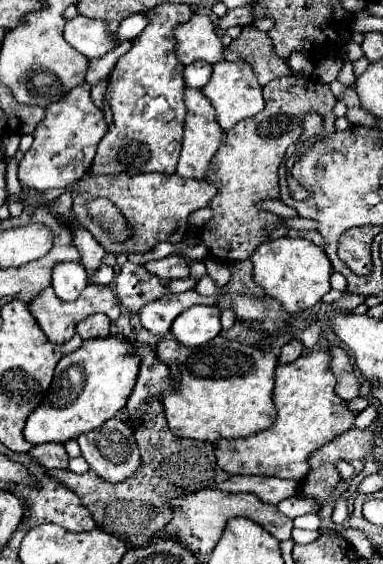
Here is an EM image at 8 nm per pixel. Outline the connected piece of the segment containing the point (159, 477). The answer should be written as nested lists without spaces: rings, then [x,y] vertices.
[[[155,398],[149,400],[145,404],[145,414],[147,418],[139,418],[139,422],[133,426],[133,436],[141,450],[141,470],[137,470],[137,474],[133,474],[129,482],[111,484],[103,478],[97,478],[93,470],[85,474],[75,474],[71,470],[49,472],[53,478],[65,482],[81,498],[81,504],[89,508],[89,512],[93,514],[97,528],[131,544],[147,542],[171,520],[169,502],[173,498],[185,496],[201,488],[211,488],[217,482],[229,478],[227,472],[217,468],[213,444],[185,440],[171,434],[171,430],[165,424],[161,402],[157,402]]]

